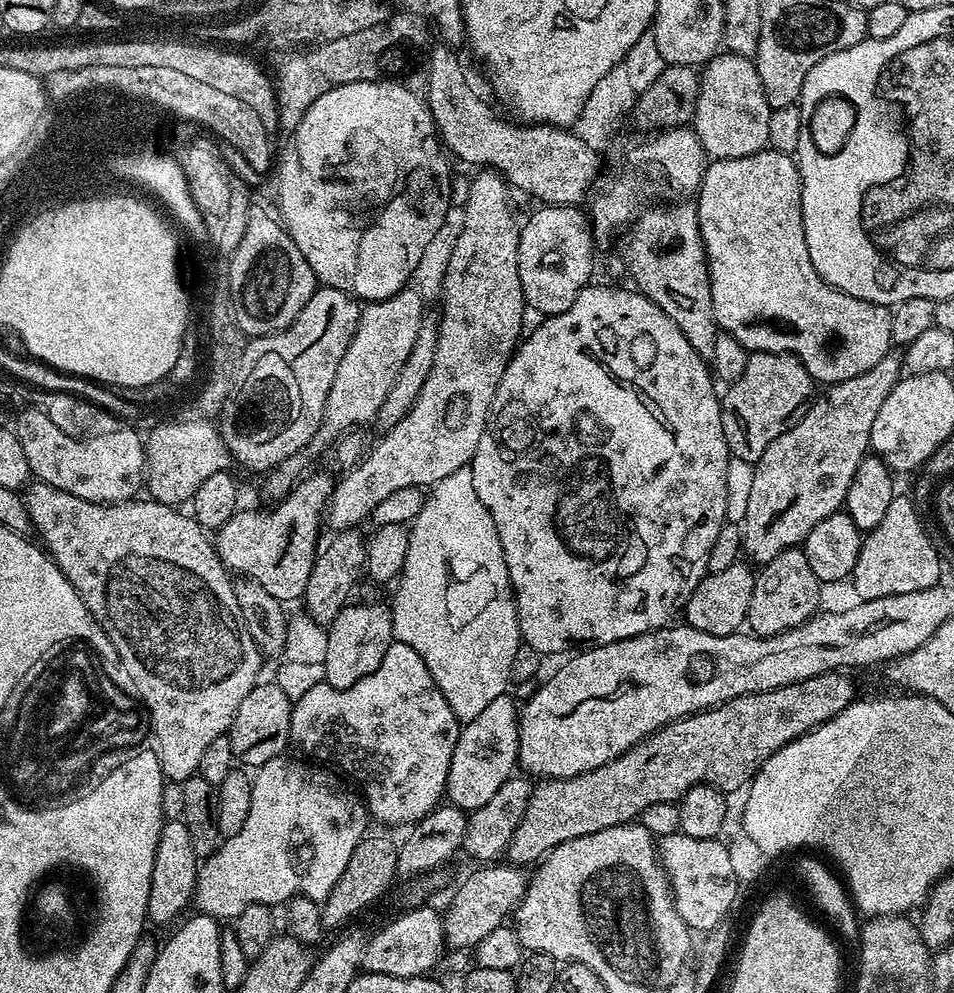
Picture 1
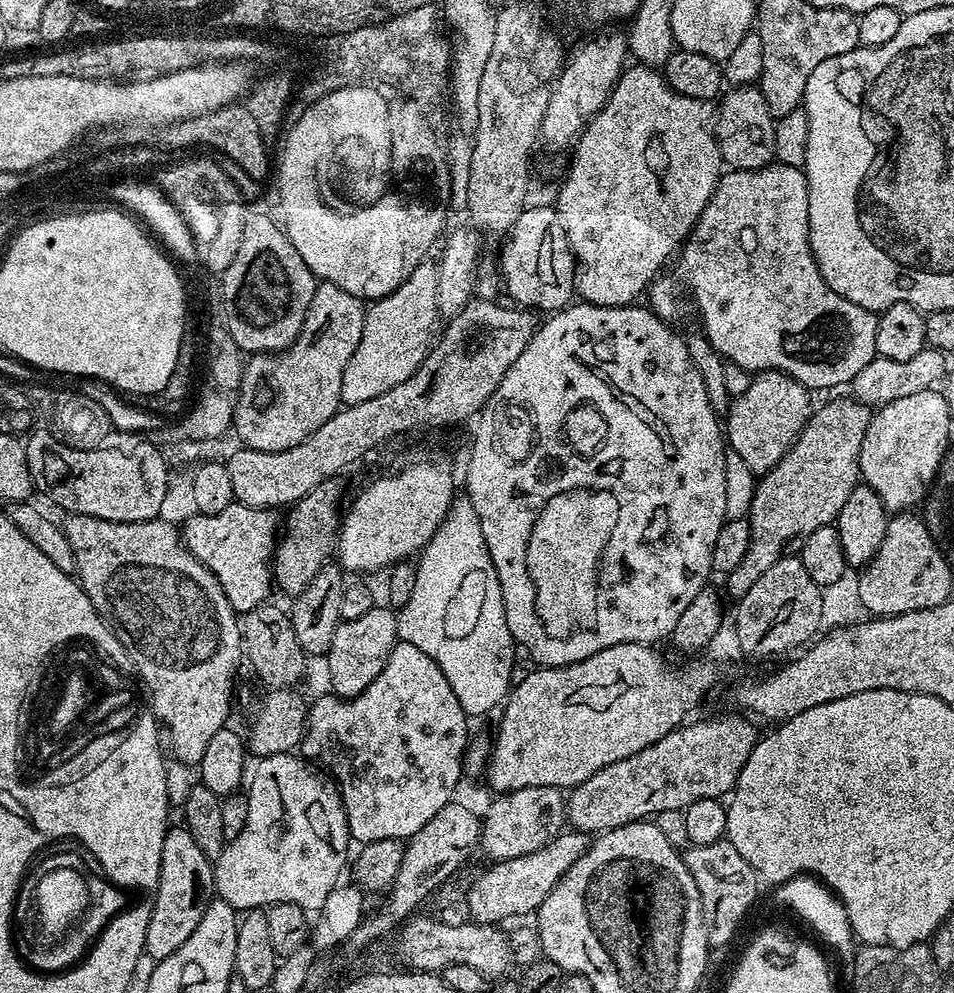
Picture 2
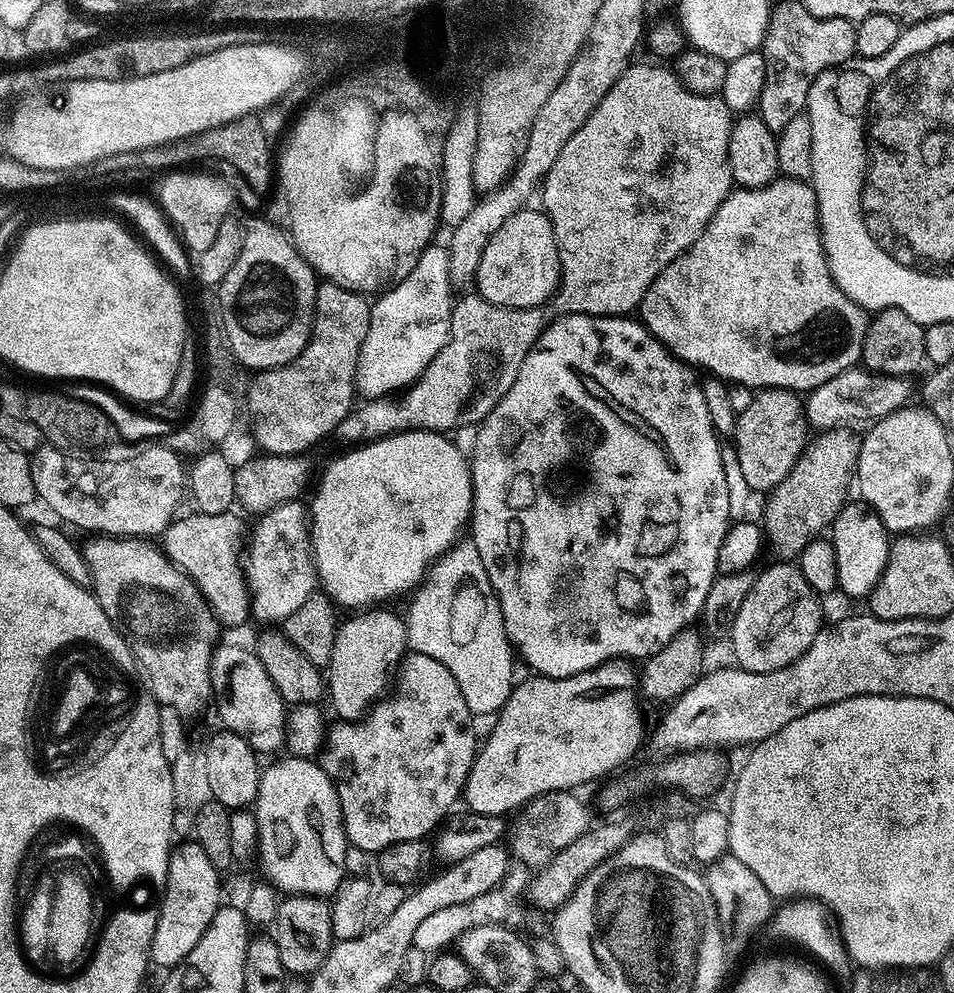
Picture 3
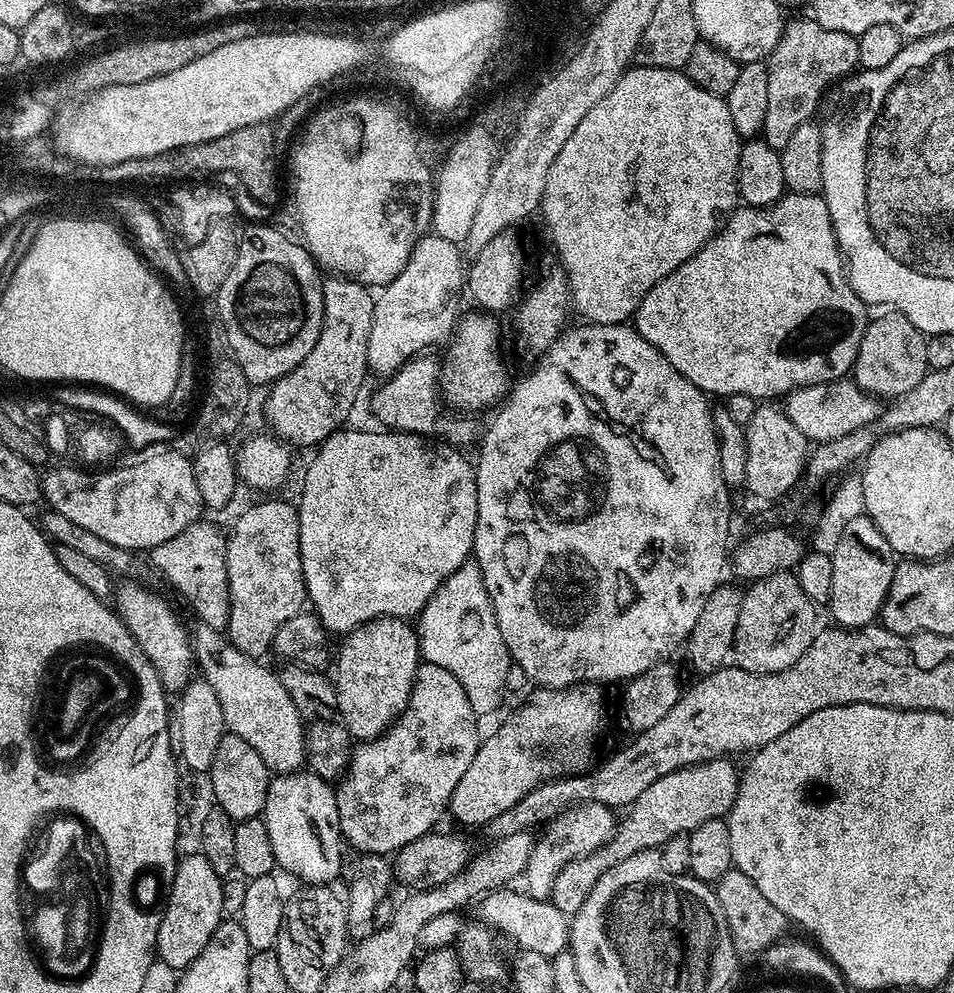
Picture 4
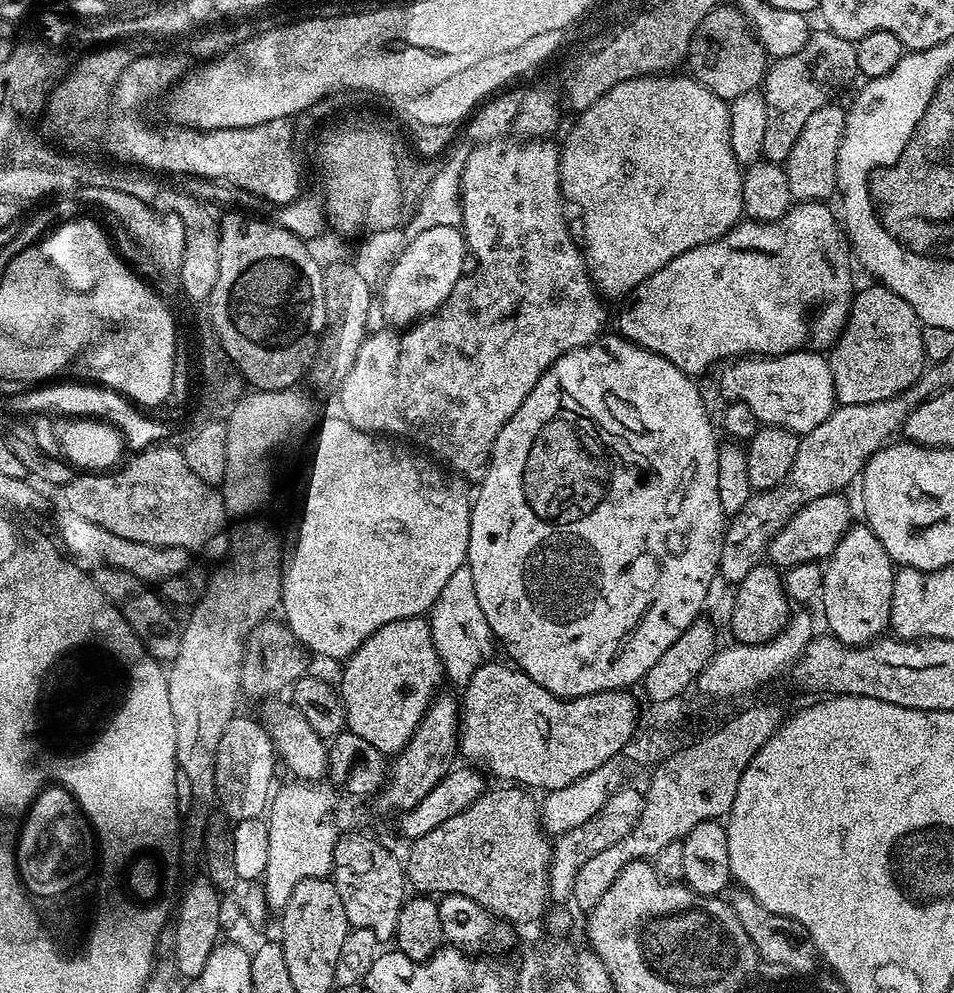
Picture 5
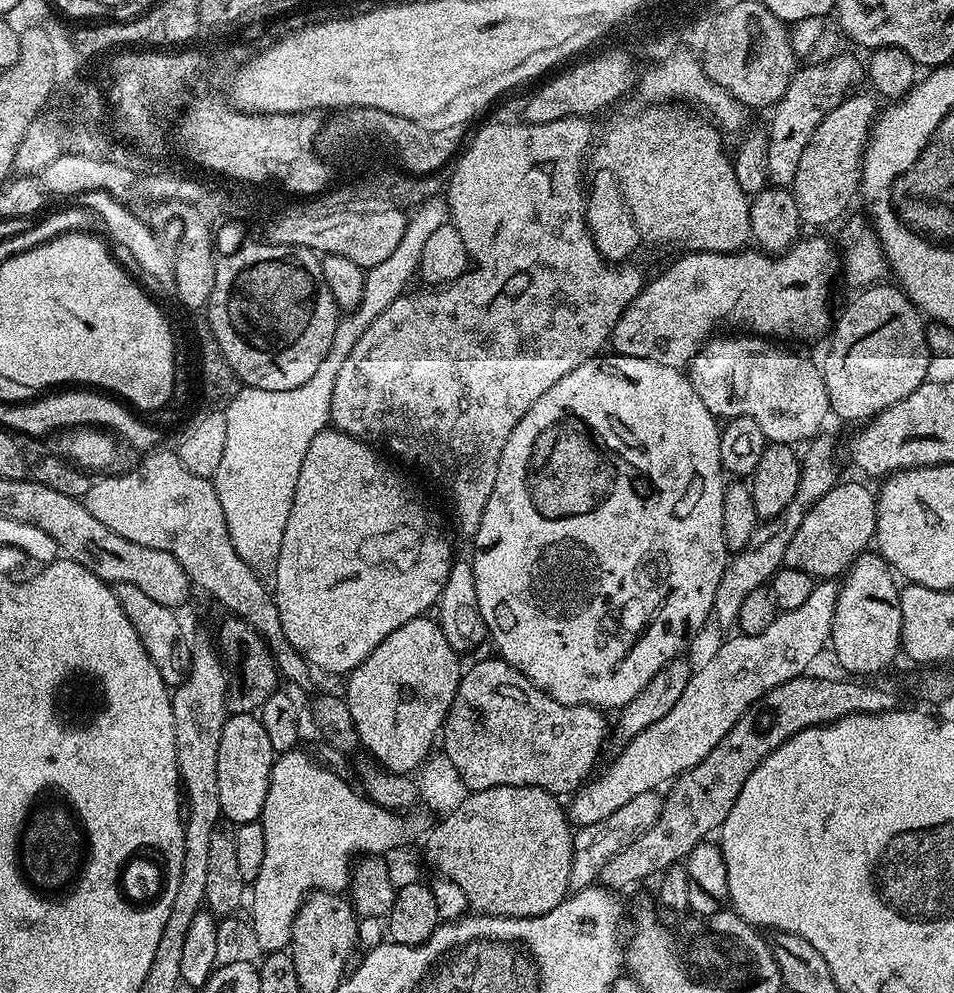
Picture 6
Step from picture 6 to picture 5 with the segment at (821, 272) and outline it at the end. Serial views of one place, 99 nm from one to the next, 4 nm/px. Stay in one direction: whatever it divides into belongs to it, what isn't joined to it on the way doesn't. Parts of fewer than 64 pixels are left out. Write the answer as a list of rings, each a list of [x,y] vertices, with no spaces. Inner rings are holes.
[[[805,200],[803,202],[793,203],[788,212],[781,220],[750,220],[745,219],[739,224],[735,224],[725,236],[719,236],[717,240],[711,240],[708,244],[703,244],[697,248],[691,248],[686,254],[678,254],[678,258],[674,258],[666,266],[662,266],[662,270],[658,270],[654,274],[650,274],[650,278],[646,278],[640,283],[636,289],[627,297],[624,309],[620,312],[620,328],[618,328],[619,335],[624,339],[641,344],[643,348],[649,348],[654,354],[658,354],[662,358],[666,358],[670,362],[674,362],[674,366],[678,366],[678,370],[682,370],[686,375],[693,378],[699,377],[699,372],[704,372],[707,368],[715,369],[721,362],[731,361],[733,358],[744,358],[747,356],[784,356],[787,352],[815,352],[817,354],[823,353],[825,350],[831,349],[832,345],[836,343],[837,338],[840,337],[840,332],[844,329],[844,324],[848,321],[848,311],[852,309],[852,297],[854,295],[854,287],[852,288],[852,264],[854,268],[854,260],[850,255],[850,241],[846,235],[845,229],[842,227],[841,221],[834,213],[828,209],[827,203],[818,200]]]

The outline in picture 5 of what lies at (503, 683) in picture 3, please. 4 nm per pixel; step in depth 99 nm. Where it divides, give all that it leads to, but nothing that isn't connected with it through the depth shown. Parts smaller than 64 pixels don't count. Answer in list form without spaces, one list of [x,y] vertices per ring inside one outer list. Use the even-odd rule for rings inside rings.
[[[467,566],[454,570],[450,574],[450,582],[442,586],[442,594],[438,594],[436,603],[430,609],[430,623],[434,646],[438,650],[440,664],[444,667],[445,677],[453,680],[457,686],[468,683],[468,679],[489,659],[494,648],[494,637],[486,622],[486,614],[482,614],[482,606],[478,606],[478,594],[474,594],[474,578]]]

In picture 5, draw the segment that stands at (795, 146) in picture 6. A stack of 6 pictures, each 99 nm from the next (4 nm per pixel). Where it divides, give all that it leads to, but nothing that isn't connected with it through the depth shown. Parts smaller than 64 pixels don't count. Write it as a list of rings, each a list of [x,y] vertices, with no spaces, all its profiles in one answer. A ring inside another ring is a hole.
[[[827,30],[813,31],[806,46],[802,46],[802,50],[798,50],[796,54],[773,59],[762,85],[766,102],[766,134],[762,137],[763,159],[783,165],[798,134],[802,134],[802,126],[806,126],[810,119],[810,114],[833,103],[835,96],[832,95],[859,76],[855,43]]]

